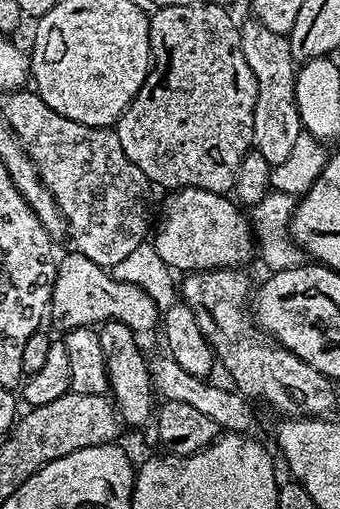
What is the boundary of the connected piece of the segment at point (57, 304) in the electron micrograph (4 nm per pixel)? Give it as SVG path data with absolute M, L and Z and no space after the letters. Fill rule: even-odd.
M76 250L69 252L64 260L62 257L58 261L57 271L55 273L55 285L53 286L53 294L51 295L51 307L49 309L50 319L55 319L60 324L60 329L89 328L102 324L104 320L119 320L125 326L129 326L132 332L142 334L142 332L149 331L154 324L156 327L160 323L160 309L156 308L155 304L149 298L149 294L145 294L145 290L116 280L108 269L90 261L82 253Z

